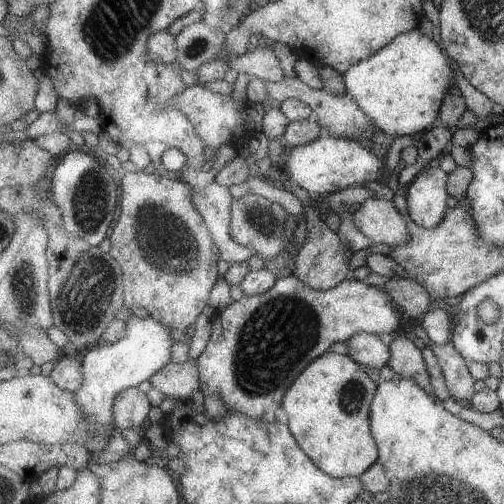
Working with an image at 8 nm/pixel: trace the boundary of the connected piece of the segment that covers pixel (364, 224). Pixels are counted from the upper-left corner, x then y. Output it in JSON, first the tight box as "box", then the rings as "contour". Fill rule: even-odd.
{"box":[354,197,410,247],"contour":[[[372,197],[354,209],[354,224],[373,242],[383,243],[388,247],[408,242],[410,238],[408,225],[392,200]]]}

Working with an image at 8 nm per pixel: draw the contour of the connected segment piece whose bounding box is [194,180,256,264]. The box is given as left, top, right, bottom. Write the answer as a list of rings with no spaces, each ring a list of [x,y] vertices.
[[[214,180],[203,188],[194,188],[194,202],[204,216],[208,232],[217,248],[217,254],[230,264],[247,262],[255,250],[243,247],[232,234],[232,202],[229,188],[219,186]]]

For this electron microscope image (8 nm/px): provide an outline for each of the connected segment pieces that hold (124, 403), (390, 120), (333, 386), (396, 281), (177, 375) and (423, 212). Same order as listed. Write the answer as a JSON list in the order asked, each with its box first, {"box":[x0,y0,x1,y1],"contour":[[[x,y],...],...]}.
[{"box":[114,387,152,433],"contour":[[[132,387],[118,395],[114,407],[115,430],[122,433],[126,429],[145,426],[152,410],[147,394],[141,388]]]},{"box":[342,28,456,139],"contour":[[[419,28],[401,34],[373,57],[351,66],[342,75],[342,79],[345,87],[344,94],[356,103],[356,106],[365,117],[371,120],[377,131],[392,139],[405,135],[417,139],[425,133],[427,128],[429,130],[433,122],[437,123],[436,118],[440,117],[440,109],[447,92],[453,85],[456,85],[453,70],[451,70],[447,58],[443,56],[441,48],[429,36],[423,35]]]},{"box":[282,352,380,477],"contour":[[[327,352],[304,371],[285,394],[282,408],[288,415],[288,426],[303,451],[318,468],[331,477],[361,477],[380,458],[380,451],[372,436],[370,413],[379,382],[361,370],[361,366],[349,357]]]},{"box":[382,277,433,319],"contour":[[[395,277],[382,288],[389,294],[401,314],[409,318],[419,319],[427,314],[429,304],[433,301],[428,291],[412,279]]]},{"box":[150,358,202,400],"contour":[[[189,358],[185,363],[169,363],[159,370],[150,383],[167,397],[187,400],[192,392],[202,389],[198,358]]]},{"box":[405,166,448,228],"contour":[[[427,166],[408,184],[405,196],[412,220],[424,228],[436,228],[448,210],[448,174],[440,166]]]}]

